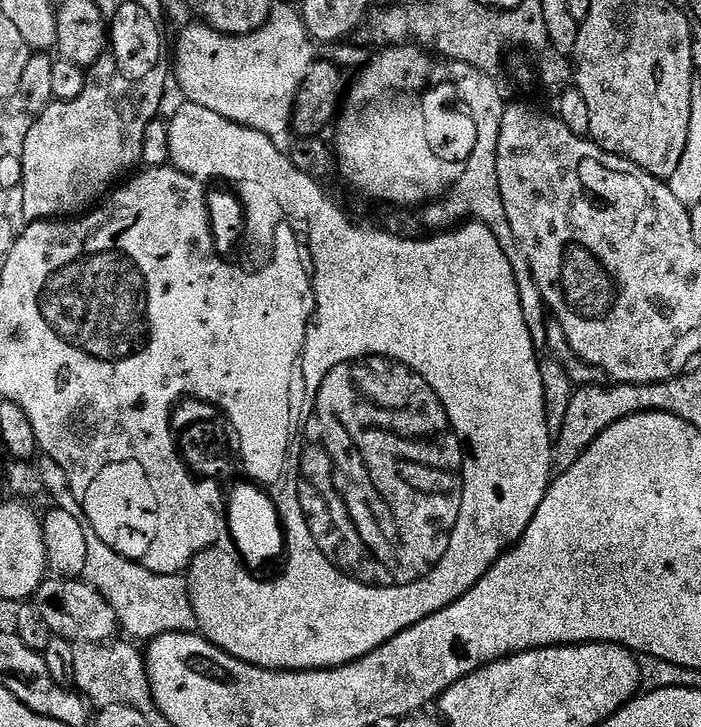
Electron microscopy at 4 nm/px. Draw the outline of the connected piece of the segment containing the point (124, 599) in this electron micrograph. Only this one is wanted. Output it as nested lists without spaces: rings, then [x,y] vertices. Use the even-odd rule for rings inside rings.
[[[86,527],[86,570],[83,579],[104,595],[104,601],[112,607],[112,615],[121,629],[129,632],[136,642],[147,642],[156,636],[171,632],[191,632],[196,628],[196,615],[192,599],[188,593],[188,581],[183,575],[168,576],[165,572],[151,572],[143,563],[131,560],[118,554],[92,528]]]

